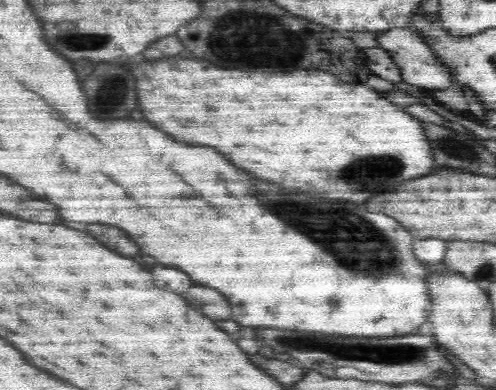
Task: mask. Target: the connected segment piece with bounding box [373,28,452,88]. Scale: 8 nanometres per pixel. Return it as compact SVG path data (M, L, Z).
M406 28L376 30L376 47L383 50L397 68L403 82L423 88L448 88L452 86L445 70L413 32Z

